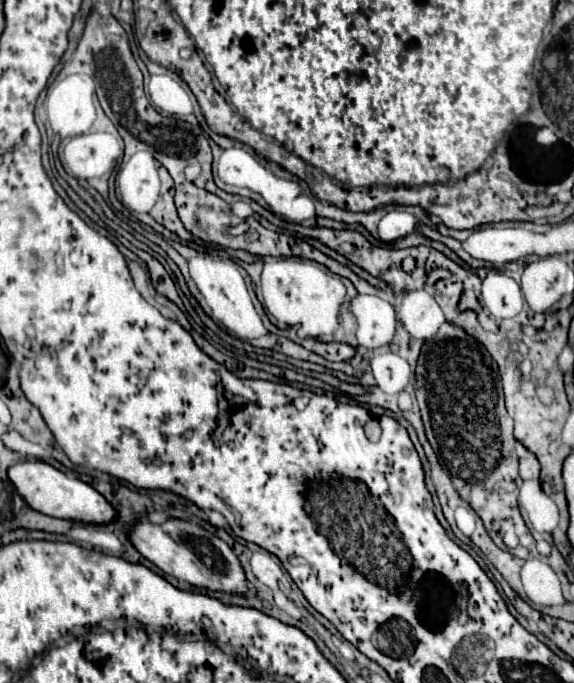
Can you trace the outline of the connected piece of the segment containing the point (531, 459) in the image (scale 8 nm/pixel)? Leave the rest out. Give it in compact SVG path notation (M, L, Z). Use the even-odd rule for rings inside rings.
M517 447L517 455L519 455L519 475L521 479L539 479L539 471L541 471L541 465L537 461L537 457L527 451L525 447Z

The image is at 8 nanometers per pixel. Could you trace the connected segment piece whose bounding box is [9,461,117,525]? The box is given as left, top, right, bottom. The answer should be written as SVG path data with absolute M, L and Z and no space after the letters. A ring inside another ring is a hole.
M21 461L13 467L9 467L9 479L21 493L21 497L39 513L59 517L59 519L69 519L77 523L97 523L97 525L107 525L117 517L117 511L113 505L91 485L65 475L63 471L43 463L43 461Z

